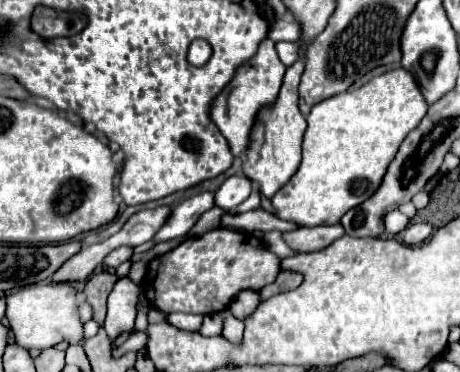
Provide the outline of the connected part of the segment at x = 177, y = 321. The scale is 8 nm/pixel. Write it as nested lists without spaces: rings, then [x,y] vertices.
[[[169,313],[167,323],[185,329],[185,331],[197,331],[201,327],[203,315],[191,315],[191,313]]]

